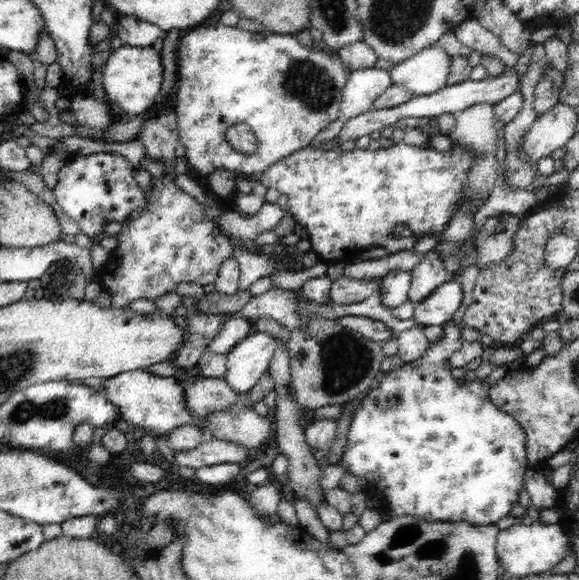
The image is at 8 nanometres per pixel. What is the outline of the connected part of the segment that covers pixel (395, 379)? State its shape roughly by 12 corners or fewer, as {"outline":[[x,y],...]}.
{"outline":[[452,319],[353,414],[342,471],[393,516],[496,525],[526,434],[458,392]]}

